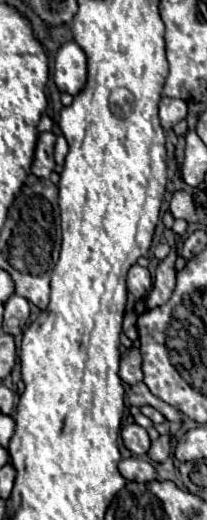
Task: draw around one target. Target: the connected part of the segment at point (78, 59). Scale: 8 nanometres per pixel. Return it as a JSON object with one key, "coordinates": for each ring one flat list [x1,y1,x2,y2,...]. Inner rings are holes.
{"coordinates":[[74,41,58,49,54,81,60,91,70,95,76,95,86,85,86,53]]}

